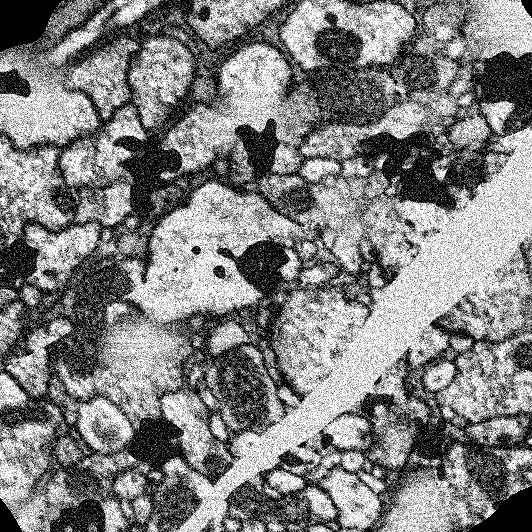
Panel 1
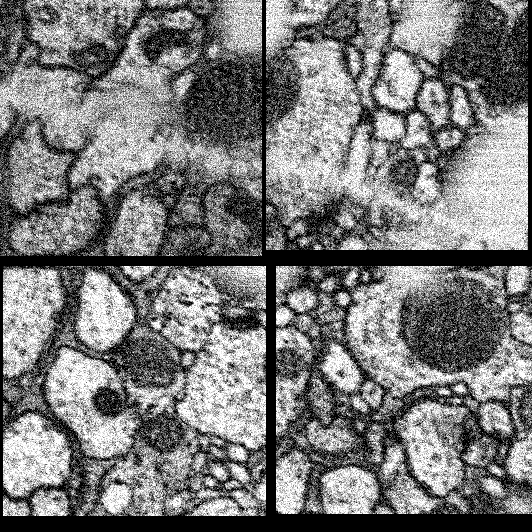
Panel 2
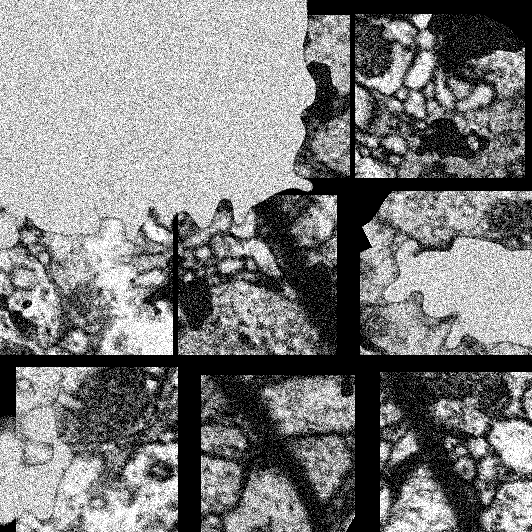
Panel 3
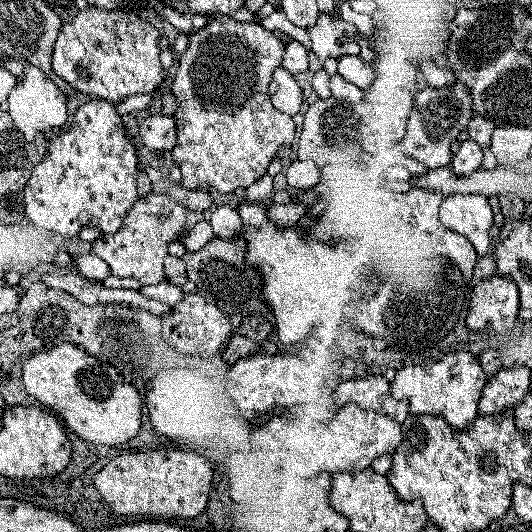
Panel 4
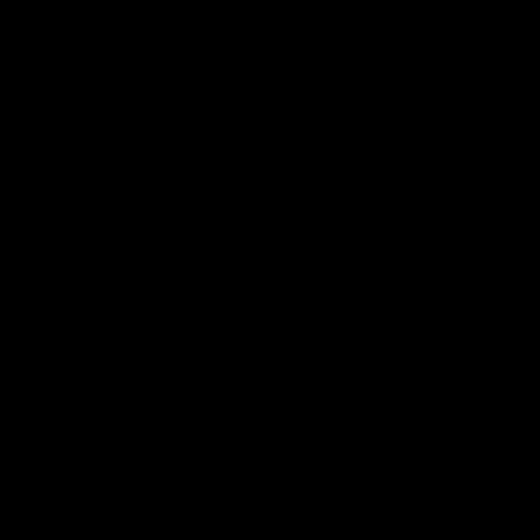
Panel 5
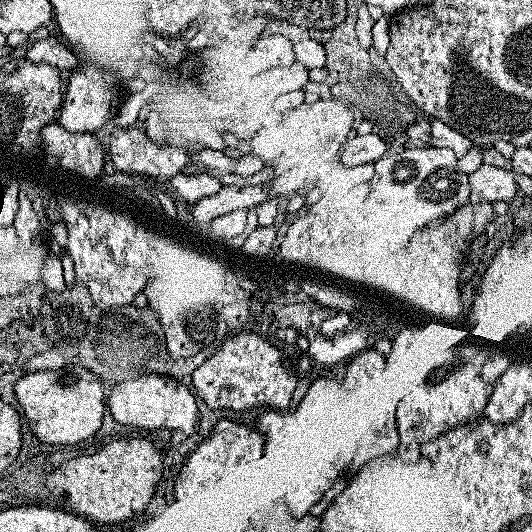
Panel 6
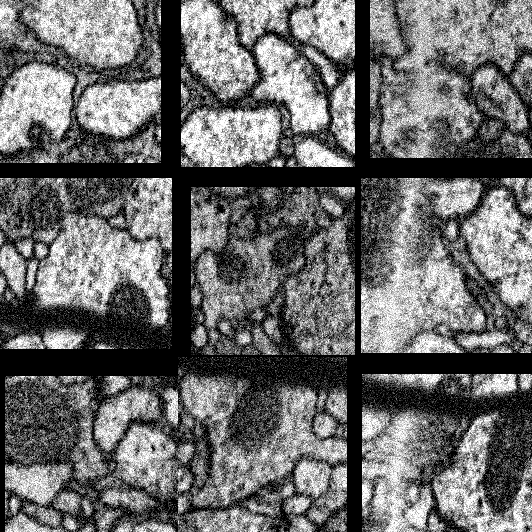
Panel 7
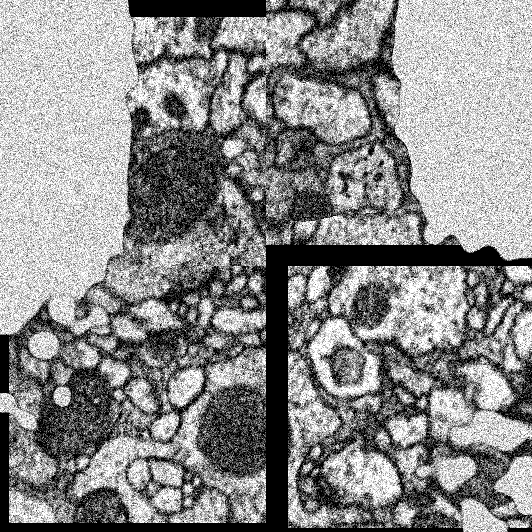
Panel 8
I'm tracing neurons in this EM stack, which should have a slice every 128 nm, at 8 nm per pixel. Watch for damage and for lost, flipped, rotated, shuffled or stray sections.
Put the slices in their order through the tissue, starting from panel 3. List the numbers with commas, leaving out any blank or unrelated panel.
3, 6, 7, 8, 2, 4, 1

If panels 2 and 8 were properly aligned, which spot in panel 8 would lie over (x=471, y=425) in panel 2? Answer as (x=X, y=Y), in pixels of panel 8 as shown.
(x=331, y=506)

